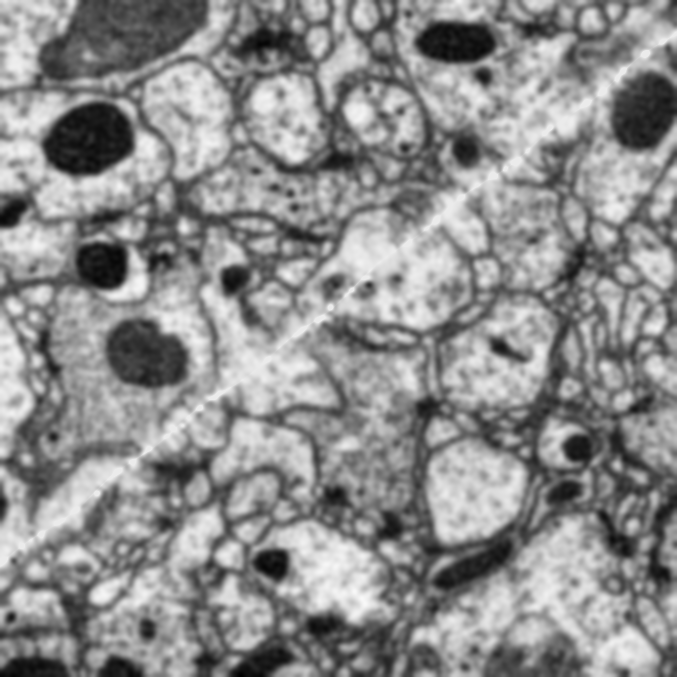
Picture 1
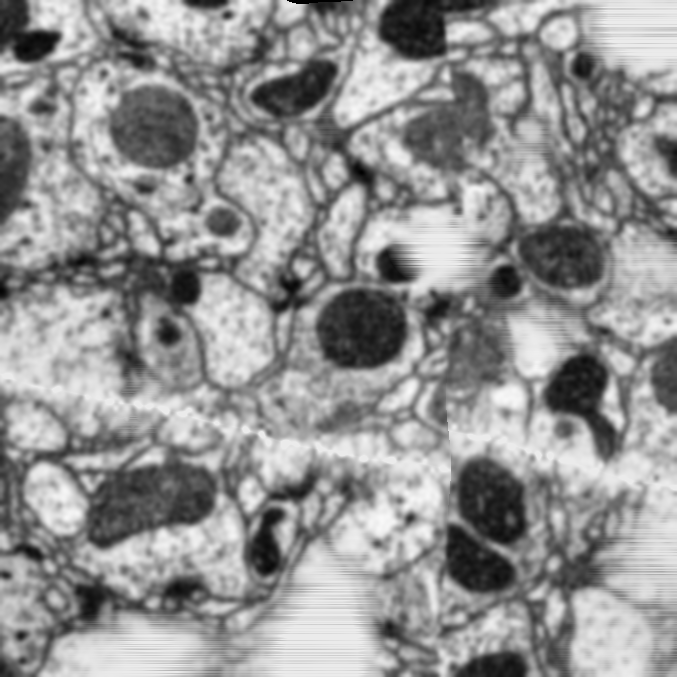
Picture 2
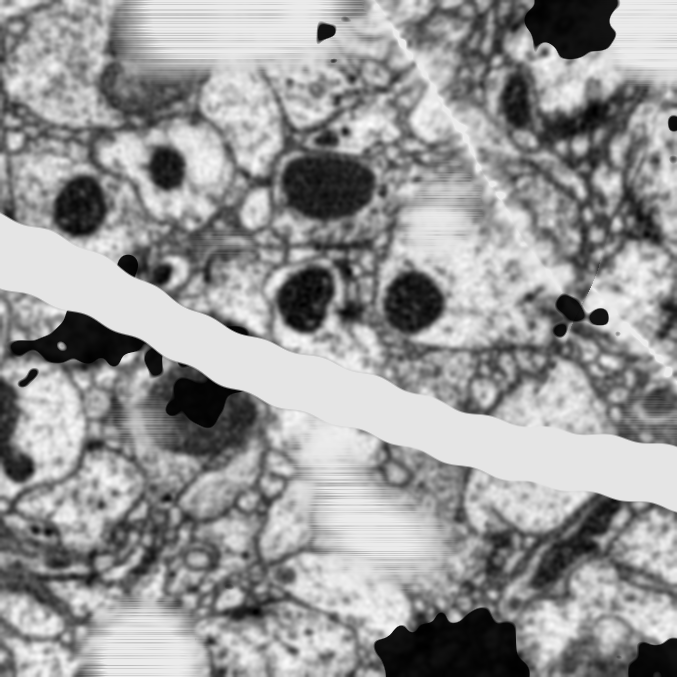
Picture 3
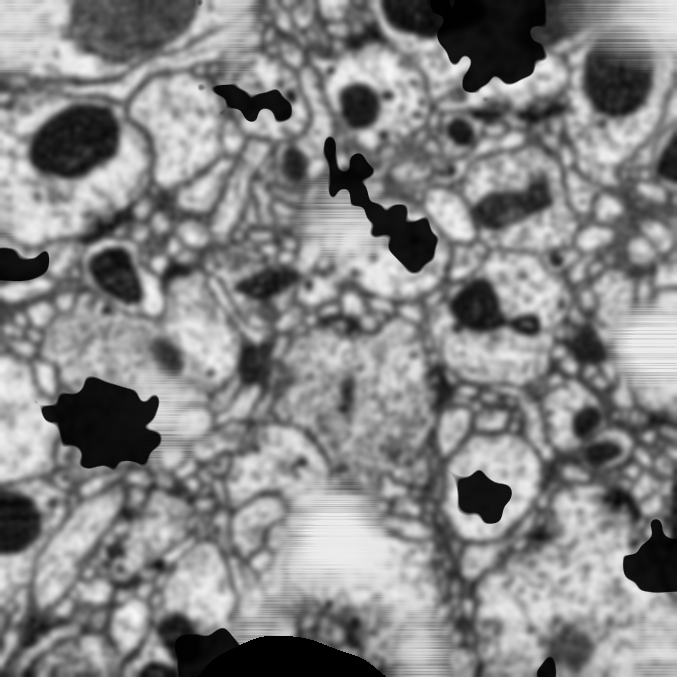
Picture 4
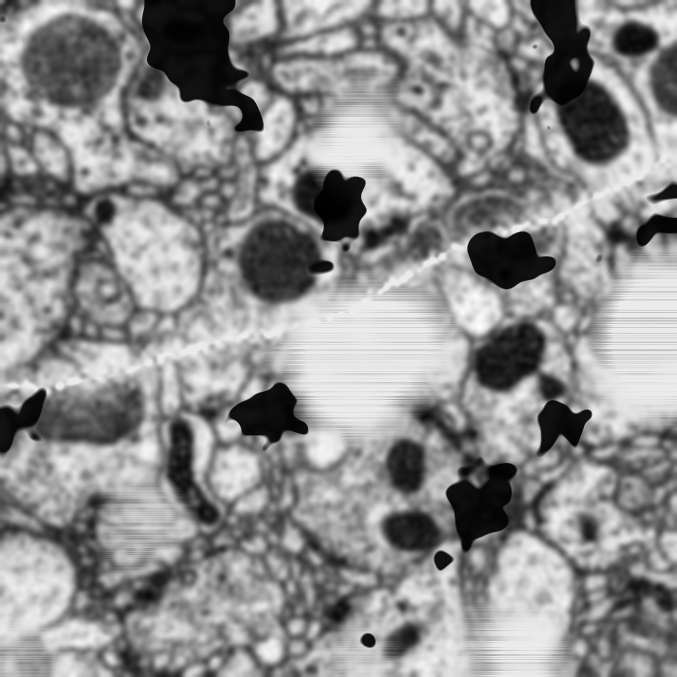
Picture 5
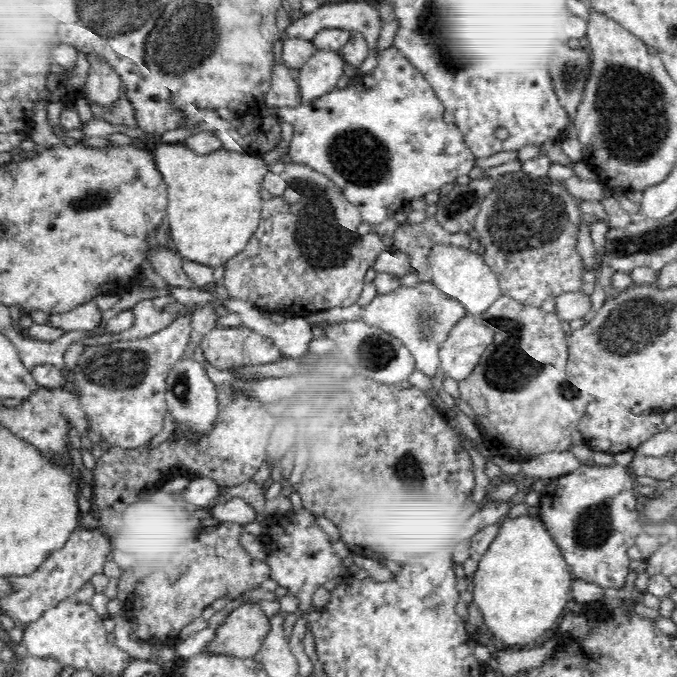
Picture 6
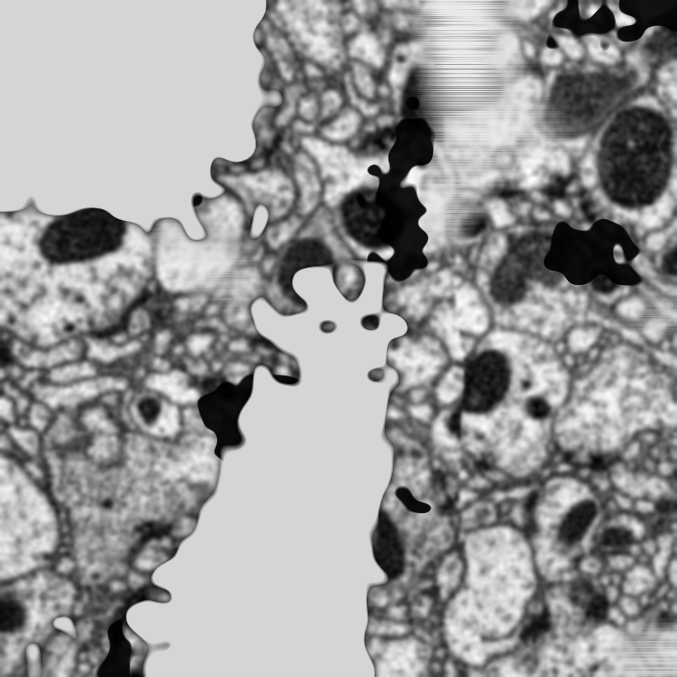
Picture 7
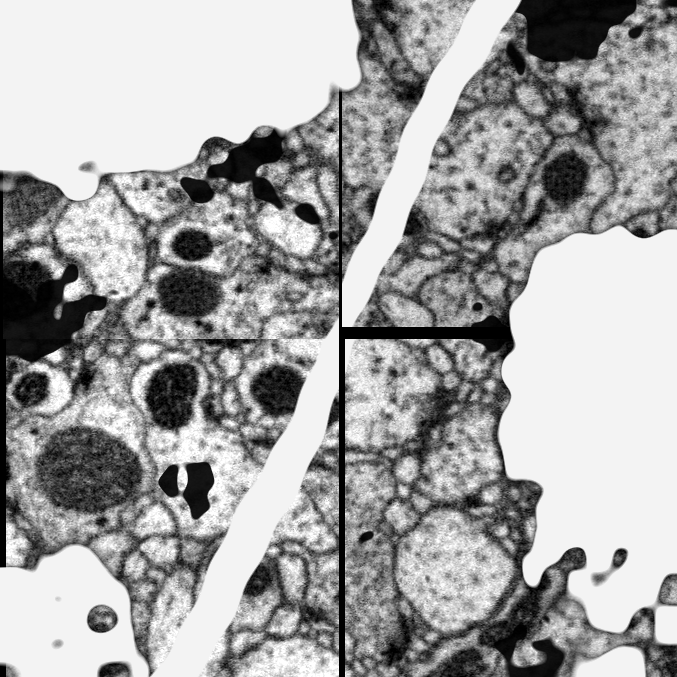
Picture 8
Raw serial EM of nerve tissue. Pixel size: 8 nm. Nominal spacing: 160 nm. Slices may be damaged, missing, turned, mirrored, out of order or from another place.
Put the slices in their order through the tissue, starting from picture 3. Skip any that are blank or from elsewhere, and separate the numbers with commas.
3, 8, 1, 4, 7, 6, 5, 2

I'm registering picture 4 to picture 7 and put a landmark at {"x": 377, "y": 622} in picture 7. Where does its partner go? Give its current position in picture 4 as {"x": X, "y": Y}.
{"x": 386, "y": 514}

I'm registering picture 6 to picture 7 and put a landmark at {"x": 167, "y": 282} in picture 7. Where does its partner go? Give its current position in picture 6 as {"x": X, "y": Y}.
{"x": 182, "y": 239}

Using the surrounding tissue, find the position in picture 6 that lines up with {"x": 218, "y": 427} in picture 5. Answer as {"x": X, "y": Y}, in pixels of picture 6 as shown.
{"x": 236, "y": 400}

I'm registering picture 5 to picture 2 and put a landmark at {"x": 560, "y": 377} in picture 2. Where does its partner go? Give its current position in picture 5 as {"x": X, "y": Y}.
{"x": 512, "y": 341}

